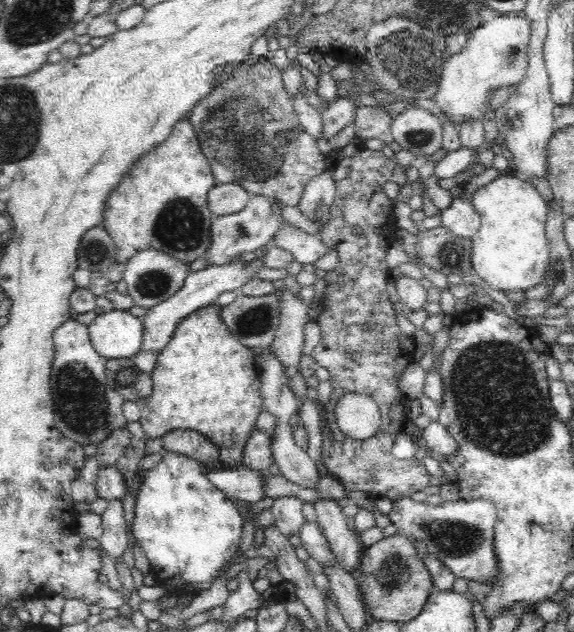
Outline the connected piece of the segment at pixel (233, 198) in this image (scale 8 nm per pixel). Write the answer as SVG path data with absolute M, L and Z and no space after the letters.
M216 183L208 192L208 207L215 217L233 215L245 209L250 200L249 192L235 183Z

